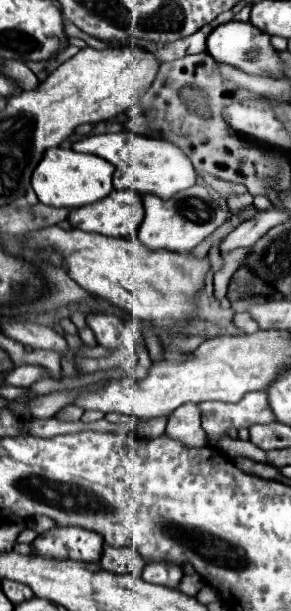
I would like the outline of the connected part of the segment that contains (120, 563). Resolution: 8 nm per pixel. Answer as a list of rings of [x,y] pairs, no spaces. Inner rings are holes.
[[[104,546],[104,554],[100,560],[100,566],[114,574],[132,574],[140,576],[144,568],[142,556],[132,548],[112,548]]]

